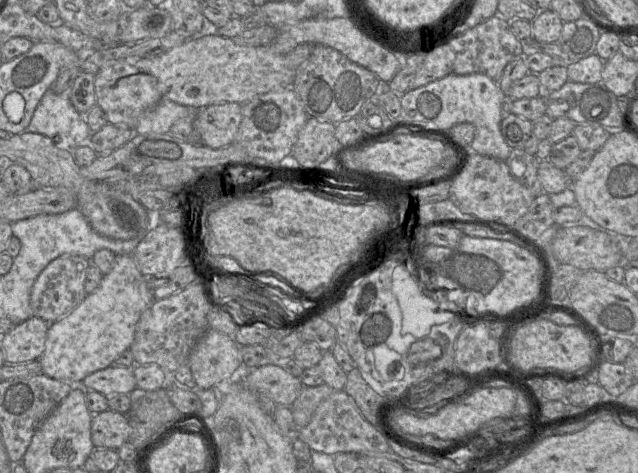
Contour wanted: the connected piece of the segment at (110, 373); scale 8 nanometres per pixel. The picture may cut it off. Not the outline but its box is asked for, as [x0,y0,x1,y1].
[81,366,137,395]

